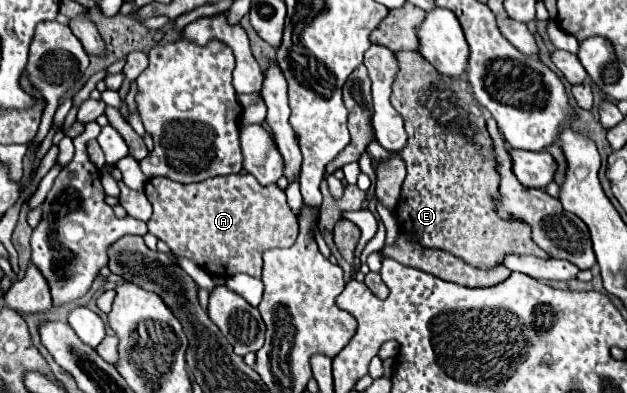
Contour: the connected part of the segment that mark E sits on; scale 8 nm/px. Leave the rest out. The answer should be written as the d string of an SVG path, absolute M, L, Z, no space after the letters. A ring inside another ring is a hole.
M395 52L395 56L401 70L393 84L391 104L403 116L409 136L407 146L397 152L397 156L403 158L407 164L403 196L395 208L399 230L403 234L409 234L423 248L451 252L463 262L483 270L499 266L509 254L531 254L549 260L551 256L533 242L531 226L527 222L519 218L505 220L495 208L499 198L499 172L495 150L487 132L483 110L469 90L469 82L465 78L447 80L447 76L439 76L439 72L435 72L435 68L419 52Z

